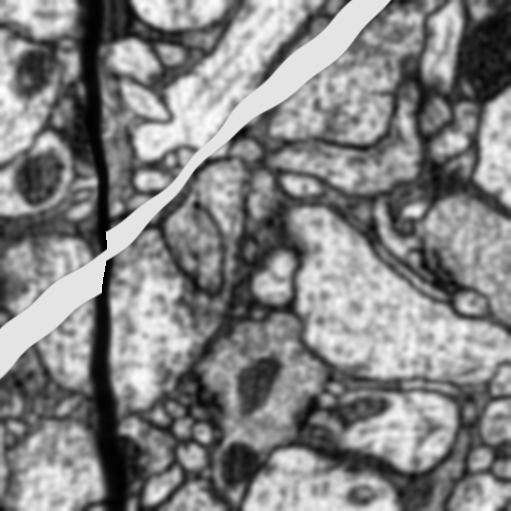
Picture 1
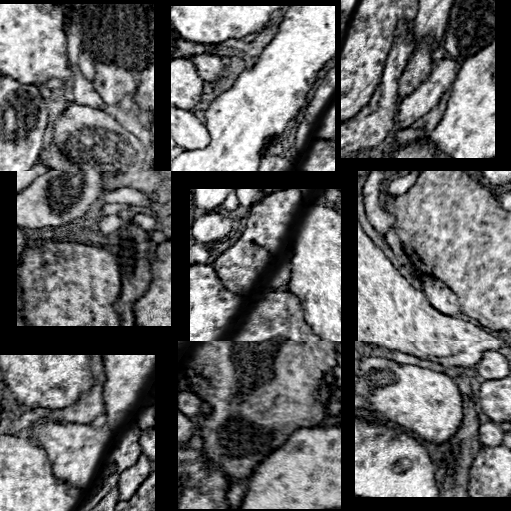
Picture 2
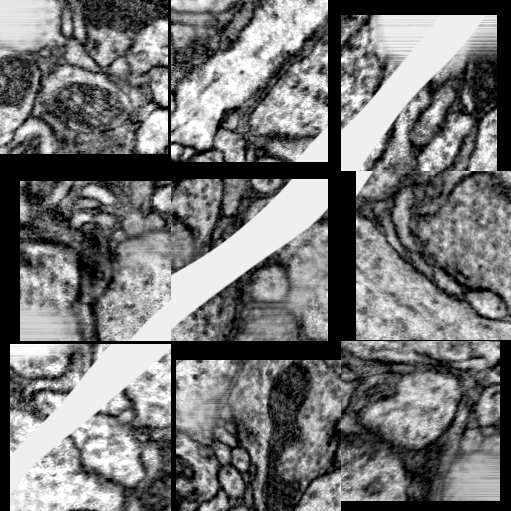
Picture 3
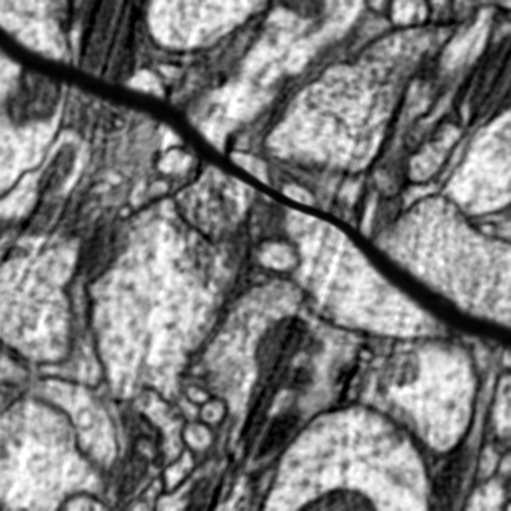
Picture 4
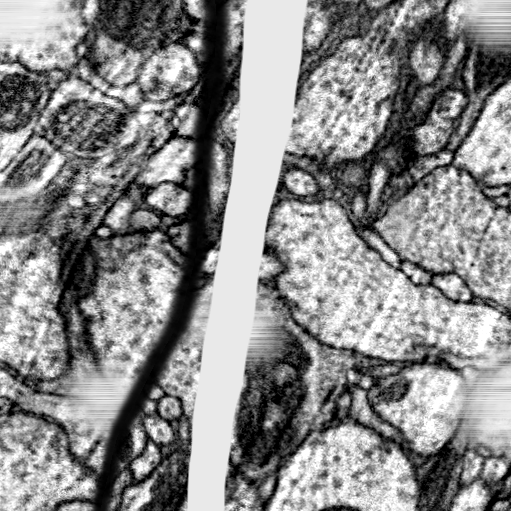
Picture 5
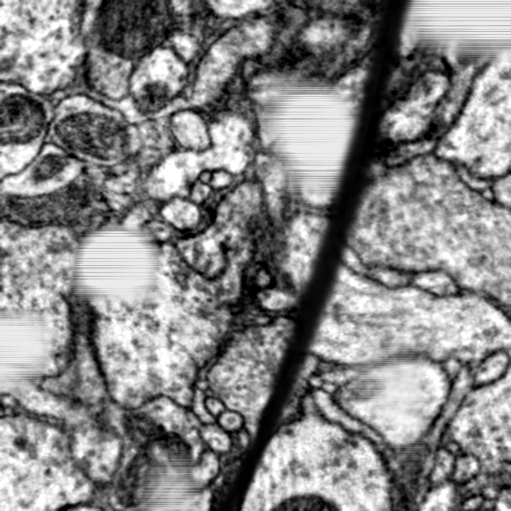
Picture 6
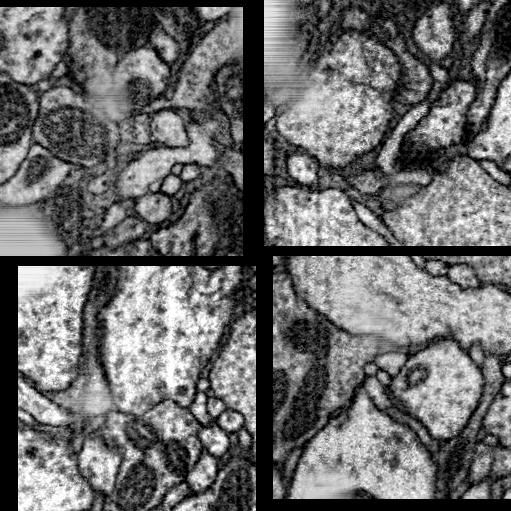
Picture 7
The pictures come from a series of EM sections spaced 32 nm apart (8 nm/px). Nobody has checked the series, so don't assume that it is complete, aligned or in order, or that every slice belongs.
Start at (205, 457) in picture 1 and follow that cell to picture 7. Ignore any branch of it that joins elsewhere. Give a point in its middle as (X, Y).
(215, 441)

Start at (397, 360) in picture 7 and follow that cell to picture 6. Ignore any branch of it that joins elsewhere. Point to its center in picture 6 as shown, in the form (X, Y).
(339, 376)

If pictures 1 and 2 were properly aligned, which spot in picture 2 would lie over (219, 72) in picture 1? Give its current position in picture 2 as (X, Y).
(261, 85)

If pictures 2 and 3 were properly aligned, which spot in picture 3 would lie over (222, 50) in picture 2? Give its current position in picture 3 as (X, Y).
(199, 23)

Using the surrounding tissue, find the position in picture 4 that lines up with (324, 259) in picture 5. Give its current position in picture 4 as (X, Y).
(333, 250)

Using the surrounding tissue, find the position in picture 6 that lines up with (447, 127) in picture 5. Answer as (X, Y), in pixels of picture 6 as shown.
(428, 112)

